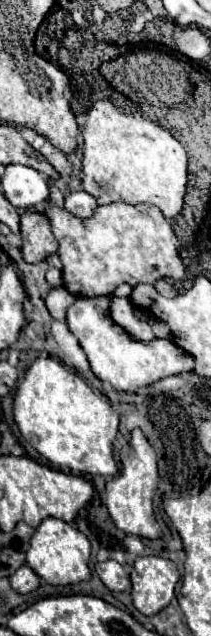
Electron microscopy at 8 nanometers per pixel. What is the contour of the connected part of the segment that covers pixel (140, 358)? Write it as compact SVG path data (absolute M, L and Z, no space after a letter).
M78 298L66 314L66 324L70 332L78 338L84 348L92 372L102 380L110 382L116 390L134 392L136 388L148 386L164 376L190 372L194 368L192 356L188 356L182 348L178 348L172 340L152 340L138 342L132 340L130 334L120 328L110 316L110 298Z

